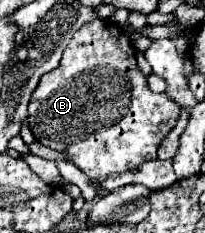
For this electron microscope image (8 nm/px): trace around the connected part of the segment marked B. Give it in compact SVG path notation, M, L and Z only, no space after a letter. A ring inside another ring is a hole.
M93 20L77 30L63 52L59 68L41 78L29 102L29 128L37 142L67 154L91 182L101 182L109 174L121 174L141 162L155 160L161 140L175 128L177 120L179 106L165 94L149 90L147 76L137 66L131 36L111 20Z

